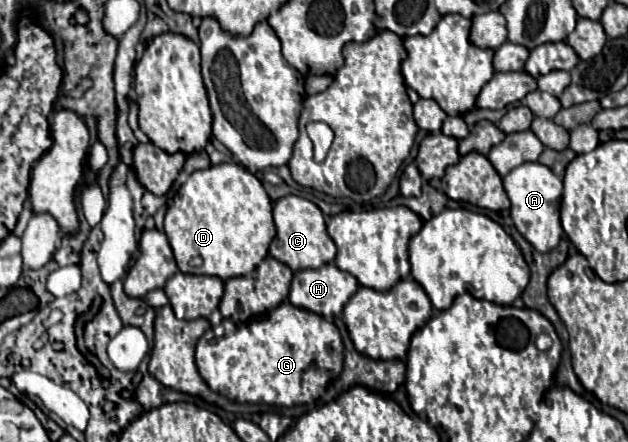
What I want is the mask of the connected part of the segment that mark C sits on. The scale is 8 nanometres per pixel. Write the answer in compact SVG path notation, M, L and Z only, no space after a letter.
M283 196L273 204L273 218L277 226L277 238L269 246L269 254L291 270L319 268L335 260L335 242L327 234L323 212L301 196Z

